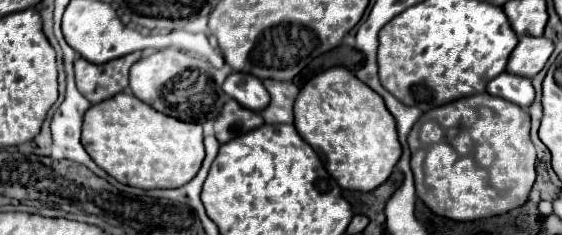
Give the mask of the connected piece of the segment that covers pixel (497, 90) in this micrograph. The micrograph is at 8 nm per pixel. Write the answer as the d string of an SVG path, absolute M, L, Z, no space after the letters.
M503 72L493 82L489 82L487 92L491 96L505 98L505 100L521 106L521 108L529 108L533 98L535 98L535 90L531 86L531 80L523 78L523 76L509 74L509 72Z

